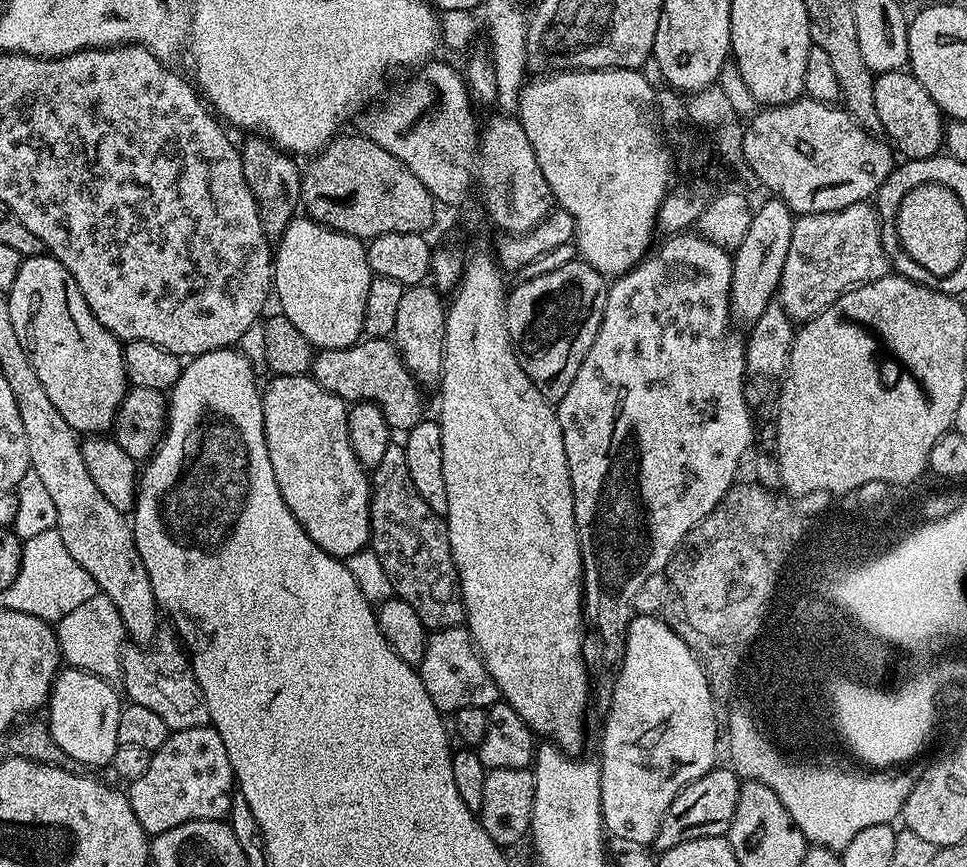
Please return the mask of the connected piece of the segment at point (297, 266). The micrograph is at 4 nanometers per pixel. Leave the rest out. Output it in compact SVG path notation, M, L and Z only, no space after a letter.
M297 215L286 226L274 248L274 296L280 299L279 311L311 343L313 349L349 348L361 339L366 314L366 290L370 290L373 275L368 265L365 241L356 236L335 232L317 224L307 215Z

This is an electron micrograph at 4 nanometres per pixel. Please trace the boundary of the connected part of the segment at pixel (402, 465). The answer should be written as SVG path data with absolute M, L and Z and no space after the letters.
M394 442L386 450L386 455L378 466L371 469L370 483L370 548L378 556L386 572L386 578L392 583L393 593L404 600L418 614L425 629L459 628L465 623L464 601L458 595L458 577L456 563L450 550L450 538L445 517L440 516L426 502L422 502L422 494L414 490L414 482L410 478L410 469L406 466L406 450L403 443Z

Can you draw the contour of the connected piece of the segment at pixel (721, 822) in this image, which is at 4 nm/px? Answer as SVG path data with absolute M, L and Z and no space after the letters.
M717 766L702 778L690 782L690 786L683 788L674 798L674 802L670 802L656 835L655 847L667 850L681 840L697 840L703 836L724 836L734 818L734 810L738 806L741 783L741 777L737 776L731 767L723 768L723 766Z

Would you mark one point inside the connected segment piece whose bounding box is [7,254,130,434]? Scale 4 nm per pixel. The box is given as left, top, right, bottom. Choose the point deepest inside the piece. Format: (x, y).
(81, 365)

